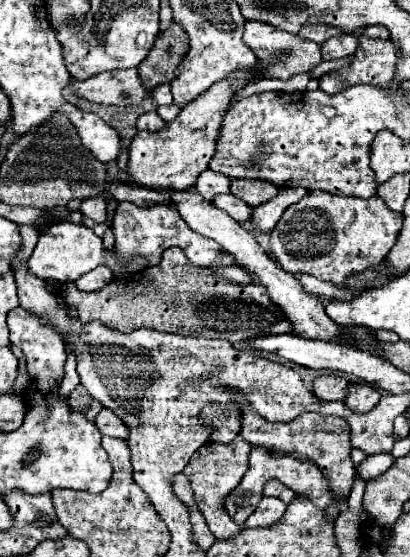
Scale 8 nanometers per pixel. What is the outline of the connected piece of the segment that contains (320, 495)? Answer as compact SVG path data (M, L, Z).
M253 448L251 450L251 456L249 456L249 460L251 460L251 464L249 464L249 470L247 470L247 474L243 476L243 480L241 480L241 484L227 496L227 500L225 500L225 508L227 508L227 512L229 512L229 516L239 524L239 526L243 526L245 524L245 520L251 516L251 512L257 508L257 502L261 500L261 496L263 496L263 486L265 486L265 482L269 480L269 478L277 478L277 480L281 480L283 484L287 484L293 492L297 492L297 494L307 494L311 500L313 500L313 504L315 506L319 506L319 508L329 508L329 506L337 506L337 508L341 508L341 512L345 512L347 510L347 498L335 498L333 496L333 492L329 490L329 484L327 484L327 476L317 468L317 464L313 464L313 462L301 462L301 460L295 460L295 458L291 458L291 456L277 456L277 454L269 454L265 448Z

